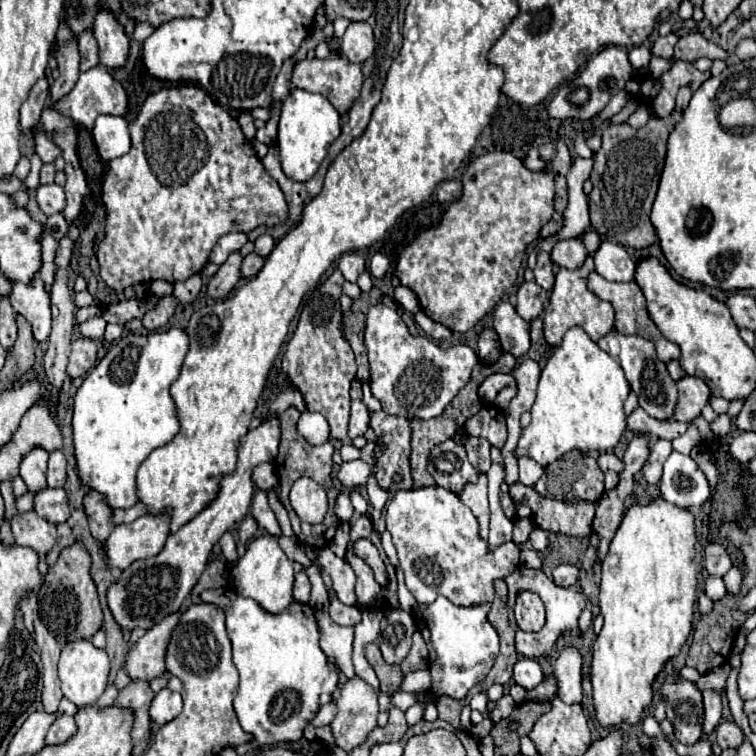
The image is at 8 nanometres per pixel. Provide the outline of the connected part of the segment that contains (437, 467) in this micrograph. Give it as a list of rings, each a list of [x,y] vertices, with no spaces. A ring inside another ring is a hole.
[[[452,439],[436,445],[430,451],[428,473],[434,477],[438,487],[450,489],[456,495],[462,493],[464,485],[478,481],[478,473],[470,465],[464,447],[460,447]]]

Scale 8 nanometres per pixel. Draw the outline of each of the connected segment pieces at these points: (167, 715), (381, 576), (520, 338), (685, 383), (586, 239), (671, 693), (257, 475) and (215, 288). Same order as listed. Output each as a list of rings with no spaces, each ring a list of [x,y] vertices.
[[[162,689],[160,693],[156,693],[154,701],[150,703],[150,719],[158,725],[172,721],[180,711],[182,711],[180,693],[174,693],[170,689]]]
[[[360,539],[354,543],[354,553],[374,571],[374,577],[376,577],[376,583],[380,587],[388,587],[388,573],[386,573],[386,567],[384,567],[384,561],[380,559],[380,553],[378,549],[372,545],[370,539]]]
[[[500,301],[494,309],[494,331],[500,337],[502,351],[512,353],[516,359],[528,353],[530,325],[516,313],[516,309],[508,301]]]
[[[688,375],[676,381],[676,389],[678,389],[678,405],[666,421],[690,423],[694,417],[700,415],[702,407],[708,403],[710,389],[700,377],[688,377]]]
[[[586,231],[586,233],[582,235],[582,243],[584,243],[584,247],[588,249],[588,253],[592,255],[592,253],[598,249],[598,245],[600,245],[600,235],[598,235],[596,231]]]
[[[670,675],[664,683],[666,713],[674,725],[674,737],[684,745],[694,745],[702,737],[702,693],[696,683],[682,681],[680,675]]]
[[[264,463],[264,465],[258,465],[256,469],[254,469],[254,483],[256,483],[256,487],[258,489],[262,489],[262,491],[270,491],[276,483],[278,483],[278,475],[276,475],[276,471],[274,471],[274,467],[270,465],[270,463]]]
[[[232,253],[224,265],[220,265],[218,273],[208,281],[208,297],[210,299],[226,299],[228,293],[236,287],[240,281],[240,263],[242,257],[238,253]]]

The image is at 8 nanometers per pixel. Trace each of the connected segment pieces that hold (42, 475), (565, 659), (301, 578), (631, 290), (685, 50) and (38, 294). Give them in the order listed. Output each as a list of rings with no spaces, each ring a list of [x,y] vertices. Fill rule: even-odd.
[[[32,449],[20,463],[20,477],[28,485],[28,491],[36,493],[46,487],[46,463],[50,453],[46,449]]]
[[[566,645],[556,663],[554,663],[554,675],[558,677],[558,697],[564,703],[580,703],[582,701],[582,655],[576,645]]]
[[[300,571],[296,575],[296,581],[294,581],[294,601],[310,601],[310,579],[304,571]]]
[[[592,271],[592,273],[588,275],[588,289],[590,289],[594,295],[598,295],[600,299],[612,303],[614,313],[616,313],[614,329],[616,329],[618,333],[622,333],[622,335],[640,335],[640,337],[652,341],[654,347],[656,347],[656,357],[658,357],[660,361],[664,361],[664,363],[668,363],[668,361],[672,361],[672,359],[678,359],[678,355],[680,355],[678,345],[666,341],[666,339],[660,335],[660,331],[656,329],[654,321],[652,321],[650,315],[648,315],[644,293],[642,293],[642,289],[638,287],[636,281],[630,281],[630,283],[614,283],[614,281],[606,281],[606,279],[600,277],[596,271]]]
[[[692,33],[692,35],[680,37],[680,41],[674,47],[674,57],[682,59],[686,63],[696,63],[702,57],[708,57],[712,61],[714,59],[728,61],[728,53],[720,45],[714,45],[712,41],[702,37],[700,33]]]
[[[40,271],[34,273],[34,281],[30,281],[30,285],[22,281],[10,281],[10,283],[12,283],[12,291],[8,295],[8,301],[12,309],[30,321],[36,341],[46,341],[52,323],[50,293],[44,287]]]

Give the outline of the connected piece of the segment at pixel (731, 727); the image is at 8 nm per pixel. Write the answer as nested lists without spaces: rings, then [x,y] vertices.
[[[720,723],[716,727],[716,743],[720,749],[738,749],[744,743],[744,733],[736,723]]]

